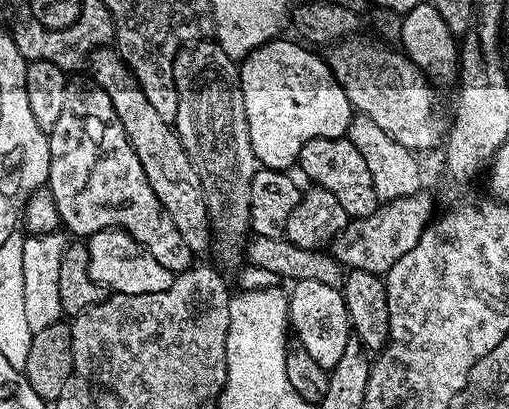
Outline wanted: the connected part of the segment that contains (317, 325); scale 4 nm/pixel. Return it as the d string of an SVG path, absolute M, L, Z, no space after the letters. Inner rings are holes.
M295 280L288 295L288 322L294 339L305 347L307 353L326 372L331 371L346 350L346 341L352 334L344 296L337 288L322 285L322 281Z

